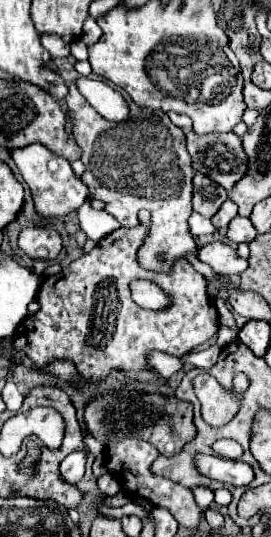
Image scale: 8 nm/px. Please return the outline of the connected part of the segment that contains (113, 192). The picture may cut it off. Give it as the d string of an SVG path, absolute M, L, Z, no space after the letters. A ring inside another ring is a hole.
M58 69L58 75L62 75L64 83L68 85L68 95L66 95L64 103L68 107L72 123L74 123L74 139L78 141L78 145L84 151L84 159L82 161L86 165L86 171L82 175L82 181L86 183L86 187L90 191L90 197L98 199L98 201L104 201L106 203L106 211L110 215L114 215L120 221L122 227L134 227L138 223L138 211L140 209L148 209L152 213L152 231L150 231L150 237L146 239L146 245L138 251L140 265L146 267L146 269L154 269L154 271L168 271L164 267L166 261L172 267L176 257L184 257L188 251L198 251L198 245L196 245L194 237L190 235L188 223L186 223L186 219L192 213L192 177L194 177L194 169L190 165L190 155L186 151L184 131L180 127L176 127L164 111L154 111L154 109L142 109L142 107L138 107L125 91L120 91L115 85L112 85L112 87L118 93L122 93L128 103L128 107L130 107L130 115L128 115L126 121L112 123L112 121L104 119L78 93L78 89L76 89L78 73L74 69L70 69L70 71Z

